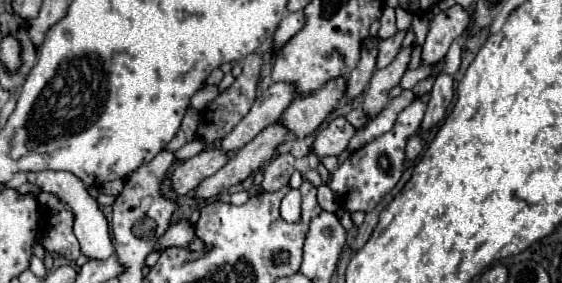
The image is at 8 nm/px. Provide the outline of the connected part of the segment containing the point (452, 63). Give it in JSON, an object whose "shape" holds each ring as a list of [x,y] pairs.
{"shape":[[[455,39],[447,57],[445,57],[445,67],[443,71],[447,71],[449,75],[453,75],[457,69],[459,69],[459,63],[461,63],[461,41]]]}

